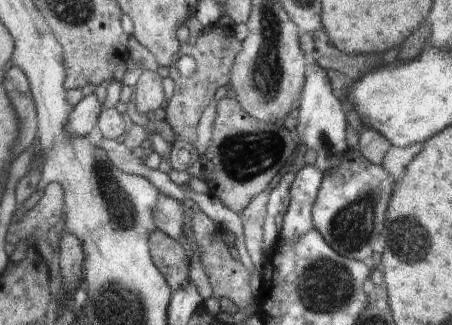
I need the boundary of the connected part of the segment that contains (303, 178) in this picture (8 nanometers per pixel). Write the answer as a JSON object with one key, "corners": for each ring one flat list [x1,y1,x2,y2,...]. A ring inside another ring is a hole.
{"corners":[[304,165,298,170,291,184,290,204,284,214,281,238,292,240,314,230,312,210,325,180,323,172,314,165]]}

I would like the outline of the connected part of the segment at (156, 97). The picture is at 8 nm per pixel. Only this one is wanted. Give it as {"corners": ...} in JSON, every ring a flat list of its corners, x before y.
{"corners":[[145,70,140,74,135,84,136,92,133,98,136,100,135,107,142,115,148,112,161,112,160,106,165,99,162,79,157,71]]}

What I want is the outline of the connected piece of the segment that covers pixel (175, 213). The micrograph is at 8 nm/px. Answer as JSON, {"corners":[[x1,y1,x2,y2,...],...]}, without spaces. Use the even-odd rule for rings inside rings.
{"corners":[[159,194,159,202,153,212,155,216,155,224,158,230,162,231,166,236,174,238,174,240,183,239,183,203,174,198]]}

